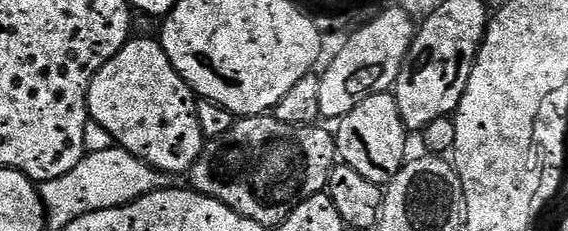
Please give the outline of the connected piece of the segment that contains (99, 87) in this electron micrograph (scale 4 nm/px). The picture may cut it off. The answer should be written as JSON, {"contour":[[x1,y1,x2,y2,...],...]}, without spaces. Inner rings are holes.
{"contour":[[133,37,110,61,99,70,88,89,88,113,112,137,111,141,121,150,138,156,147,166,153,166,161,174,187,175,204,151,206,141,196,115,197,95,182,80,182,76,170,64,159,41]]}

